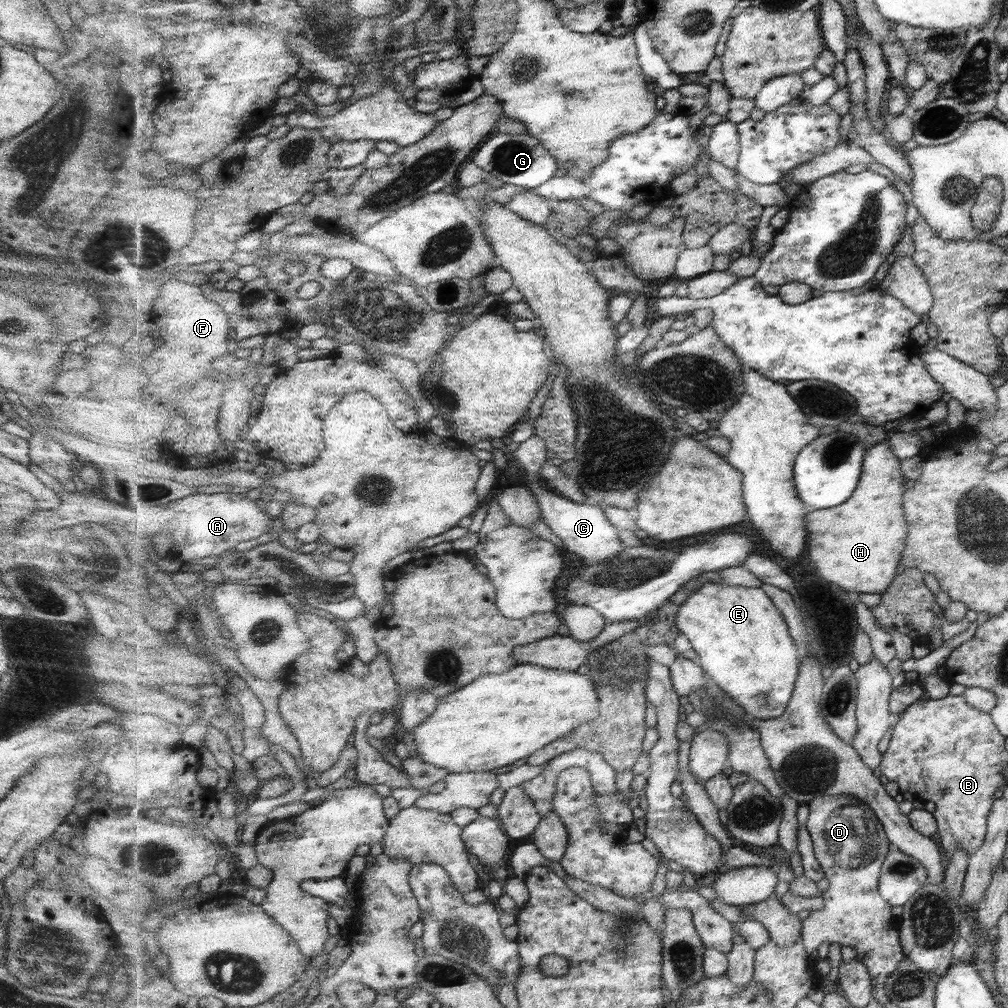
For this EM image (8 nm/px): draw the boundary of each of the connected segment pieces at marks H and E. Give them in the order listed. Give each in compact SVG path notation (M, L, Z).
M879 443L867 448L862 464L862 475L856 492L845 504L808 513L809 560L815 564L819 576L835 583L846 591L858 594L868 592L882 595L898 575L895 570L902 562L903 552L908 544L910 524L904 511L905 474L901 470L901 459L891 443Z
M709 582L681 605L676 626L687 637L696 653L701 654L701 667L707 670L706 675L709 674L711 681L715 680L715 684L735 699L749 716L770 719L785 714L796 690L797 677L801 671L801 656L791 638L788 622L765 589Z

